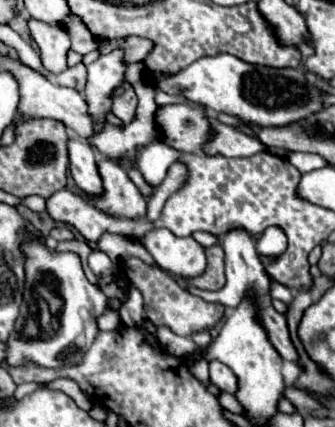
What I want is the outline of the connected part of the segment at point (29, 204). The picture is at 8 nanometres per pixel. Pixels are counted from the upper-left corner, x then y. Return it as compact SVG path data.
M26 196L26 198L22 198L22 206L26 206L26 208L30 208L30 210L34 210L34 212L44 212L46 210L46 198L42 198L42 196Z

